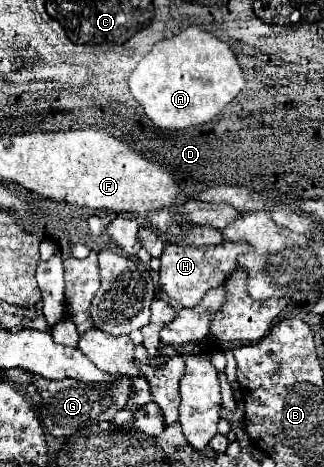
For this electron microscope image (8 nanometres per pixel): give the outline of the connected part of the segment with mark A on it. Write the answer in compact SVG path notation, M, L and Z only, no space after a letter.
M189 26L181 30L179 34L175 34L173 38L157 42L151 48L151 52L133 70L127 84L129 88L119 86L119 92L131 92L133 98L145 108L145 114L153 120L155 126L167 128L167 130L183 130L187 126L211 122L243 90L245 76L237 62L235 52L231 50L227 42L217 40L215 36L211 36L209 32L197 26Z

